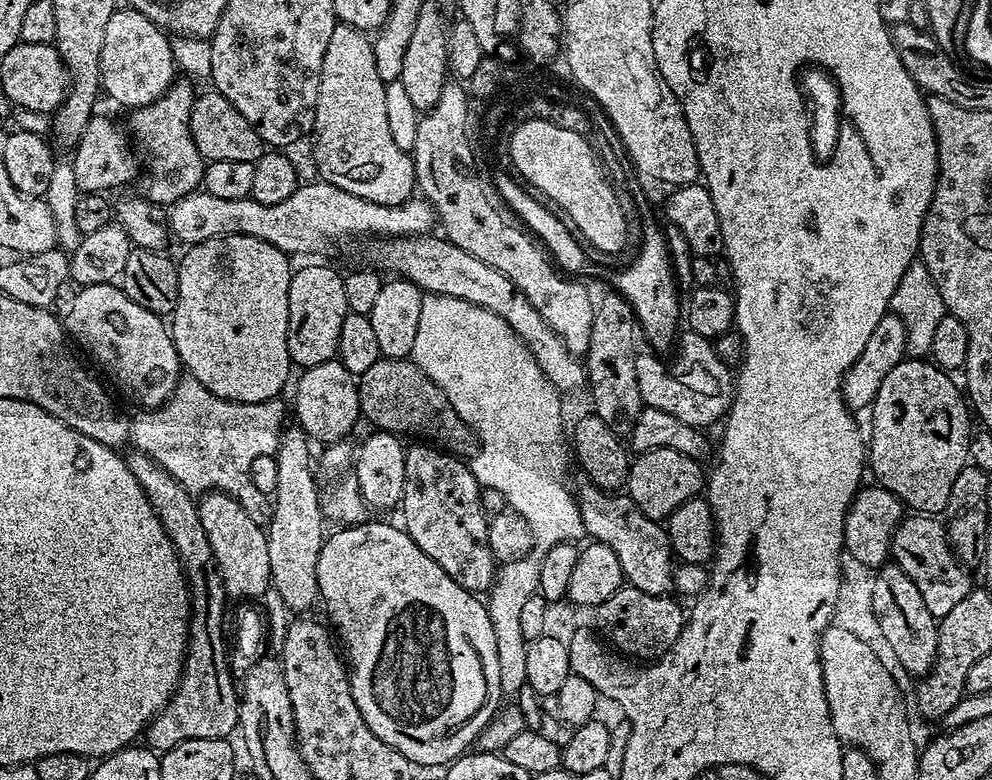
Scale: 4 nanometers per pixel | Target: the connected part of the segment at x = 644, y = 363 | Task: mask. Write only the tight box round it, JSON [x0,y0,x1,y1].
[637,330,734,430]

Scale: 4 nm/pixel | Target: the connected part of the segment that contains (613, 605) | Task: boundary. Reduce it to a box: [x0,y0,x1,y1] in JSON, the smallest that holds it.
[595,586,685,662]

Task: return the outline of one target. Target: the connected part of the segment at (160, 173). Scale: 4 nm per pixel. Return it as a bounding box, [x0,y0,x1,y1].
[126,94,206,206]

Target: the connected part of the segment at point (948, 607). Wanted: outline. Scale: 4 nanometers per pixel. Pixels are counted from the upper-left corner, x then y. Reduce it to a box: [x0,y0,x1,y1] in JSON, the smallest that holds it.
[891,514,974,618]

